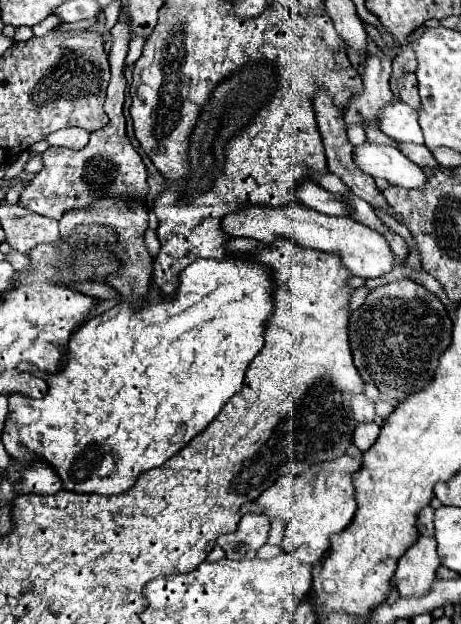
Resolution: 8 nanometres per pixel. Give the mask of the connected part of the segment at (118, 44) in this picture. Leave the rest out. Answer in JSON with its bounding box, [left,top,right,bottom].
[18,17,148,219]

